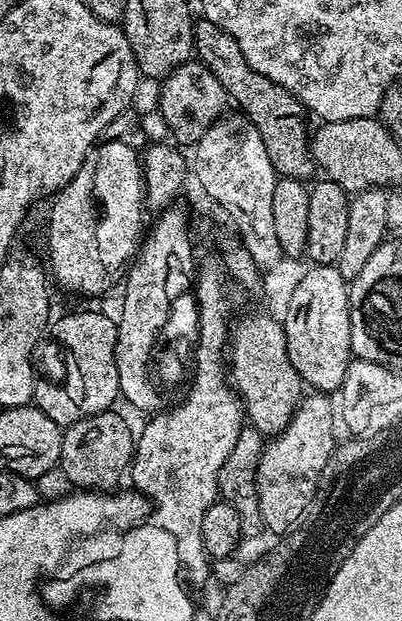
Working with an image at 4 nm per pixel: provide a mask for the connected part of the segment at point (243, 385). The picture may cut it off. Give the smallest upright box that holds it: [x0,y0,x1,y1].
[229,311,305,435]

